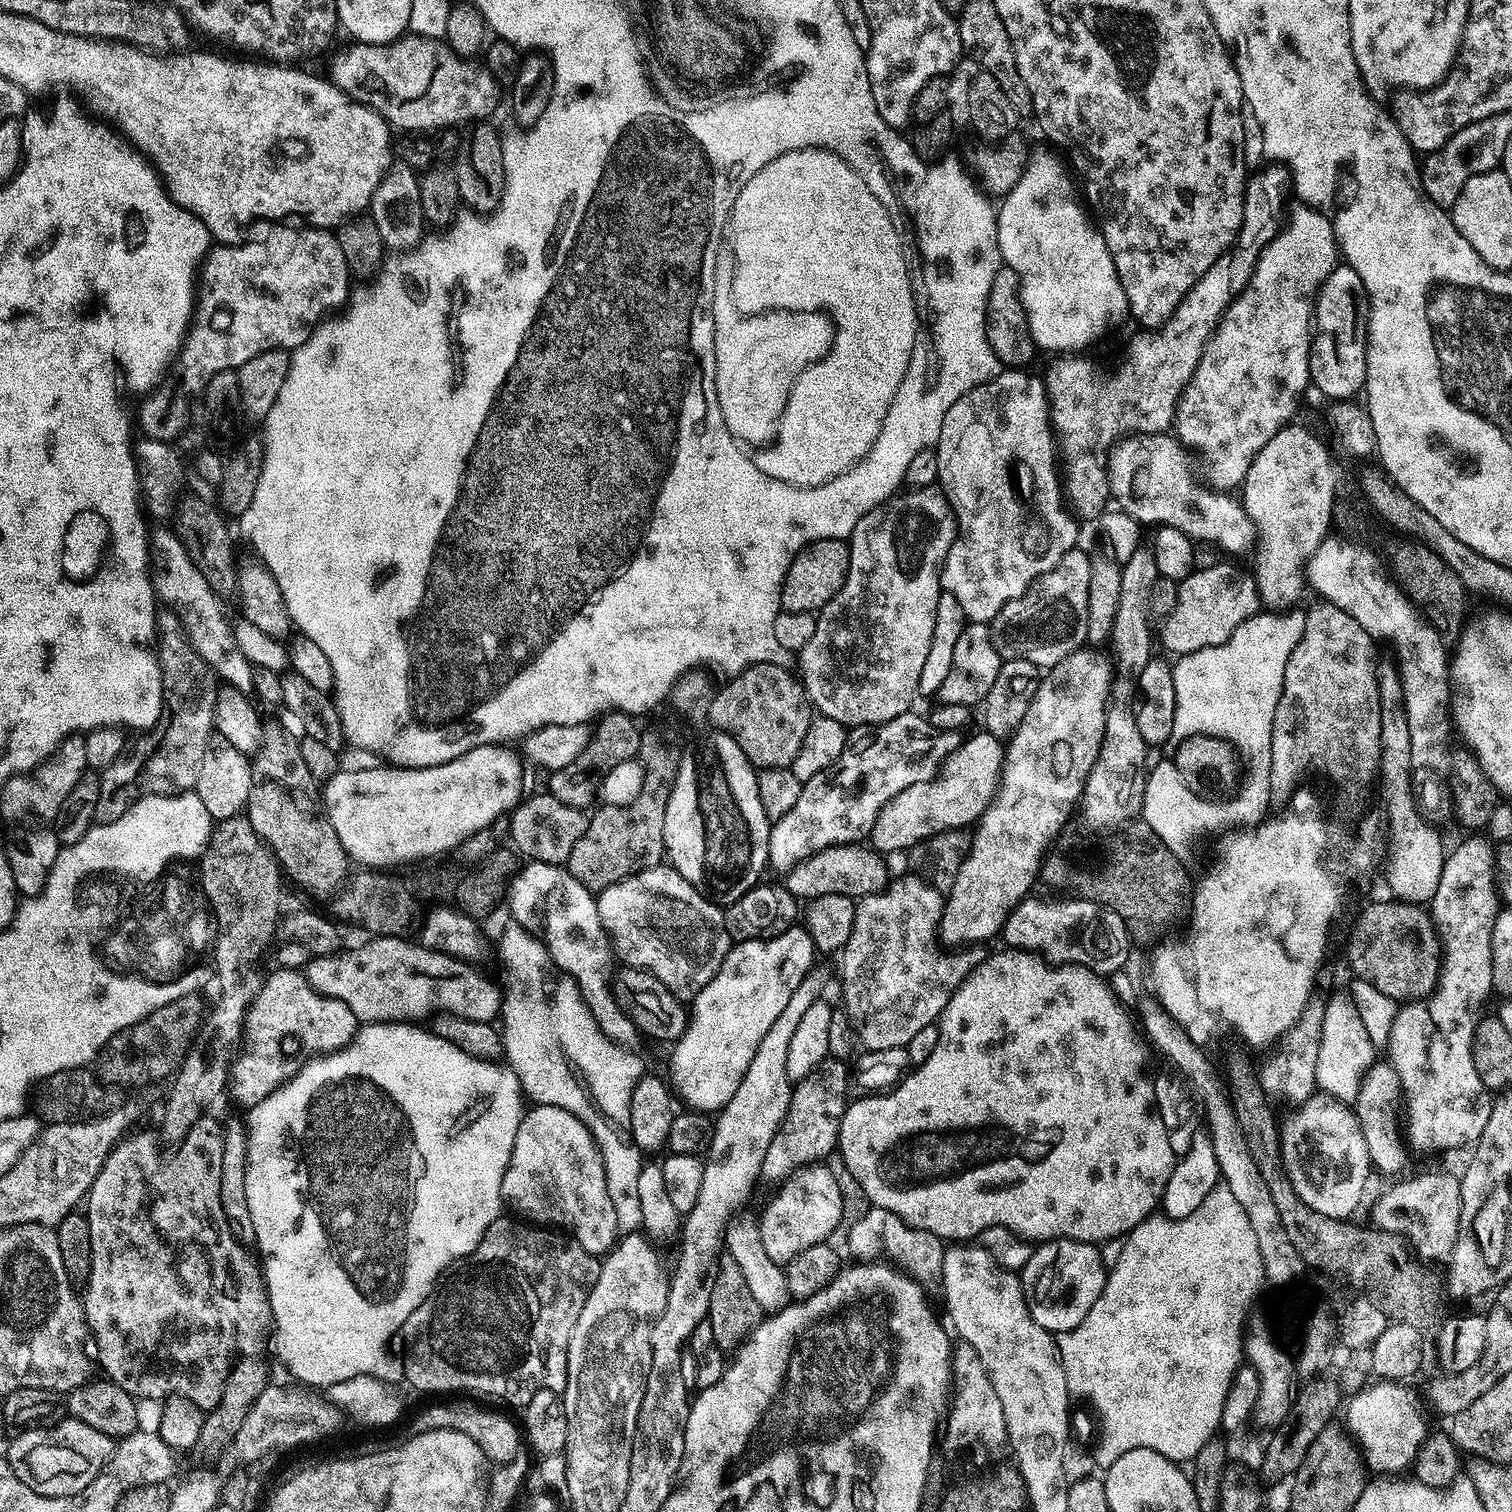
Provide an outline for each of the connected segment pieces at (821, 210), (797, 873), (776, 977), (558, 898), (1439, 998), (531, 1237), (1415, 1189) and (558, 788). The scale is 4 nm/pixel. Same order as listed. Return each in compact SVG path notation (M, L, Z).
M805 146L802 150L794 150L774 158L766 166L757 168L747 182L740 185L738 198L732 201L730 217L731 253L734 255L734 275L732 278L732 300L741 314L759 314L762 312L819 312L823 310L834 325L832 346L823 360L810 365L794 382L792 392L788 396L788 404L784 407L784 416L780 419L780 427L775 441L759 449L754 459L758 470L767 476L778 478L797 488L813 488L819 484L841 476L843 472L854 467L862 457L868 455L872 445L876 443L882 430L882 422L886 418L886 410L890 410L890 402L894 402L894 394L898 394L898 386L902 386L902 378L906 370L913 367L912 351L916 348L916 311L918 305L914 295L914 280L908 277L908 260L904 257L905 241L900 239L900 232L894 226L884 201L877 198L876 193L862 182L862 178L840 156L819 146Z
M857 842L839 844L822 850L810 858L806 858L801 864L796 864L783 877L782 883L791 896L803 898L805 901L818 898L822 894L842 894L859 898L881 892L890 883L888 868L884 865L885 857L875 848L871 846L863 848L864 846L863 843Z
M803 926L787 928L769 940L741 940L733 943L722 966L718 966L718 974L714 974L714 978L710 978L707 986L691 1001L688 1025L679 1040L671 1045L670 1084L675 1095L688 1103L686 1105L689 1109L703 1114L716 1114L726 1106L726 1102L730 1102L730 1098L734 1098L734 1090L738 1090L738 1082L746 1078L746 1070L750 1070L750 1062L754 1062L754 1054L762 1038L766 1038L770 1026L774 1026L778 1014L786 1010L786 1002L790 1002L802 978L806 978L808 971L814 967L812 956L816 955L814 942Z
M537 860L527 866L529 868L521 867L516 873L506 896L506 904L508 902L508 908L512 911L511 919L523 928L542 933L551 963L557 964L564 971L561 973L576 981L584 999L588 1001L592 1017L607 1036L620 1038L623 1032L631 1033L632 1024L612 997L607 968L608 963L614 960L614 953L608 933L598 918L596 896L589 888L582 886L578 878L569 874L567 867Z
M1472 834L1469 840L1464 840L1456 849L1449 851L1444 857L1444 873L1438 882L1438 890L1430 902L1432 920L1436 924L1436 933L1440 936L1442 955L1440 957L1440 976L1436 979L1436 987L1423 998L1409 1000L1401 1003L1396 1009L1396 1017L1393 1029L1386 1047L1387 1063L1391 1064L1400 1079L1400 1091L1406 1101L1406 1116L1408 1112L1408 1124L1406 1120L1406 1144L1416 1152L1444 1152L1447 1148L1460 1148L1463 1144L1471 1145L1476 1142L1483 1130L1486 1129L1487 1118L1491 1114L1491 1106L1494 1099L1493 1093L1478 1078L1478 1070L1474 1070L1474 1058L1472 1057L1472 1035L1476 1029L1476 1021L1481 1019L1480 1007L1488 1000L1488 995L1493 995L1492 987L1492 951L1490 950L1490 934L1494 934L1494 918L1498 911L1498 897L1496 895L1496 850L1493 841L1480 834Z
M502 1214L494 1221L492 1225L486 1230L486 1234L482 1234L482 1238L478 1242L478 1246L473 1252L465 1256L463 1260L458 1260L456 1263L451 1264L440 1276L438 1283L433 1287L432 1293L425 1298L422 1306L418 1306L418 1310L414 1310L414 1314L410 1314L410 1318L406 1318L404 1327L402 1329L402 1340L404 1336L404 1364L402 1360L402 1376L403 1379L408 1379L414 1387L420 1392L481 1392L484 1396L497 1396L500 1400L505 1400L508 1404L517 1404L523 1406L530 1402L530 1398L534 1398L534 1394L538 1394L538 1390L545 1388L551 1392L563 1393L566 1382L568 1381L568 1347L570 1346L570 1338L574 1334L574 1326L578 1326L578 1318L582 1314L582 1306L586 1306L586 1298L590 1294L590 1290L594 1286L594 1282L600 1274L601 1261L589 1253L583 1246L577 1242L576 1239L571 1238L569 1235L562 1236L558 1232L551 1232L551 1227L548 1226L533 1226L531 1223L523 1222L519 1224L511 1215Z
M1430 1170L1418 1176L1408 1178L1390 1187L1376 1202L1372 1214L1377 1227L1393 1230L1399 1234L1407 1234L1414 1240L1418 1253L1432 1258L1448 1256L1453 1253L1459 1234L1459 1218L1461 1216L1461 1177L1446 1170Z
M611 711L607 713L595 725L592 741L588 743L586 750L582 750L582 754L578 754L578 758L574 758L574 762L570 762L570 766L562 766L562 770L551 773L547 777L547 791L550 795L558 798L558 802L566 802L566 806L574 806L581 810L591 809L597 803L600 784L603 783L605 774L614 770L614 766L618 766L618 762L635 760L639 757L642 729L636 724L639 723L627 712Z

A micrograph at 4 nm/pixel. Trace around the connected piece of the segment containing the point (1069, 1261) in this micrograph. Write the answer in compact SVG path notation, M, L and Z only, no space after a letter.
M1046 1240L1035 1249L1026 1270L1019 1273L1028 1309L1038 1326L1049 1330L1071 1330L1082 1322L1084 1313L1104 1295L1108 1272L1103 1268L1096 1244L1085 1245L1081 1240Z

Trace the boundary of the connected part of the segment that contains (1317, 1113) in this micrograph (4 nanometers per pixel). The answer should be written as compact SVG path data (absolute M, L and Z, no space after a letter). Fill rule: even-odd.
M1313 1094L1279 1125L1283 1169L1310 1209L1343 1220L1360 1204L1368 1184L1370 1157L1355 1111L1332 1094Z

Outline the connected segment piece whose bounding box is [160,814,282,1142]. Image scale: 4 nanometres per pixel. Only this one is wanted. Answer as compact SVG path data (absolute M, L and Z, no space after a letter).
M247 815L231 816L228 820L219 821L212 829L211 840L211 852L205 857L205 887L208 888L208 895L212 896L212 902L220 915L221 927L224 928L220 937L220 968L217 970L221 994L212 1014L209 1018L207 1015L198 1037L180 1060L174 1076L176 1081L164 1104L164 1121L160 1128L166 1139L175 1142L182 1142L188 1137L188 1131L229 1087L230 1063L234 1058L232 1046L241 1039L244 1016L257 990L255 983L240 984L240 979L257 952L275 933L282 916L282 869L276 857L269 854L268 845L260 839Z

